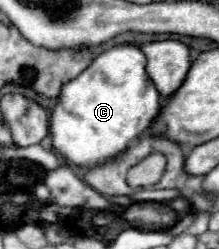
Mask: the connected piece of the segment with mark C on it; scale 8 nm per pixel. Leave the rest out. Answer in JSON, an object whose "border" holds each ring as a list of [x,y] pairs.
{"border":[[[118,44],[98,54],[92,60],[90,68],[86,68],[86,72],[64,84],[60,92],[60,100],[50,116],[52,144],[60,150],[60,154],[66,160],[78,164],[80,168],[88,168],[104,158],[112,158],[120,154],[134,138],[142,136],[148,130],[150,122],[156,118],[158,110],[160,110],[160,94],[154,82],[146,74],[144,52],[136,44]]]}

